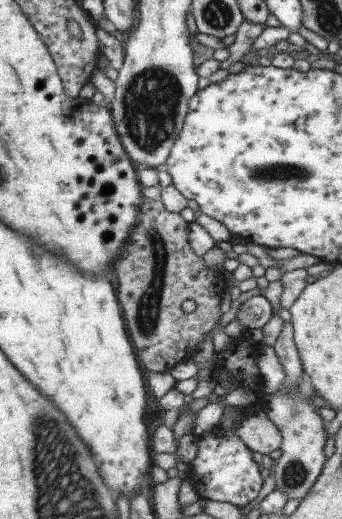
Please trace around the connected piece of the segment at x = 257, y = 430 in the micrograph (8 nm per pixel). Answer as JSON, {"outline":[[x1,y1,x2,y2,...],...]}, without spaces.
{"outline":[[263,410,243,416,234,429,234,434,247,449,257,451,261,455,275,451,280,444,279,430,269,421]]}

